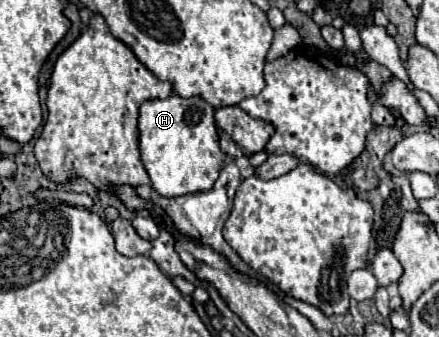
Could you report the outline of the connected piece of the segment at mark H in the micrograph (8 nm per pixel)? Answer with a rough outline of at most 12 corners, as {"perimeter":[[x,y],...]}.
{"perimeter":[[202,97],[142,103],[138,149],[162,197],[212,189],[224,161]]}

